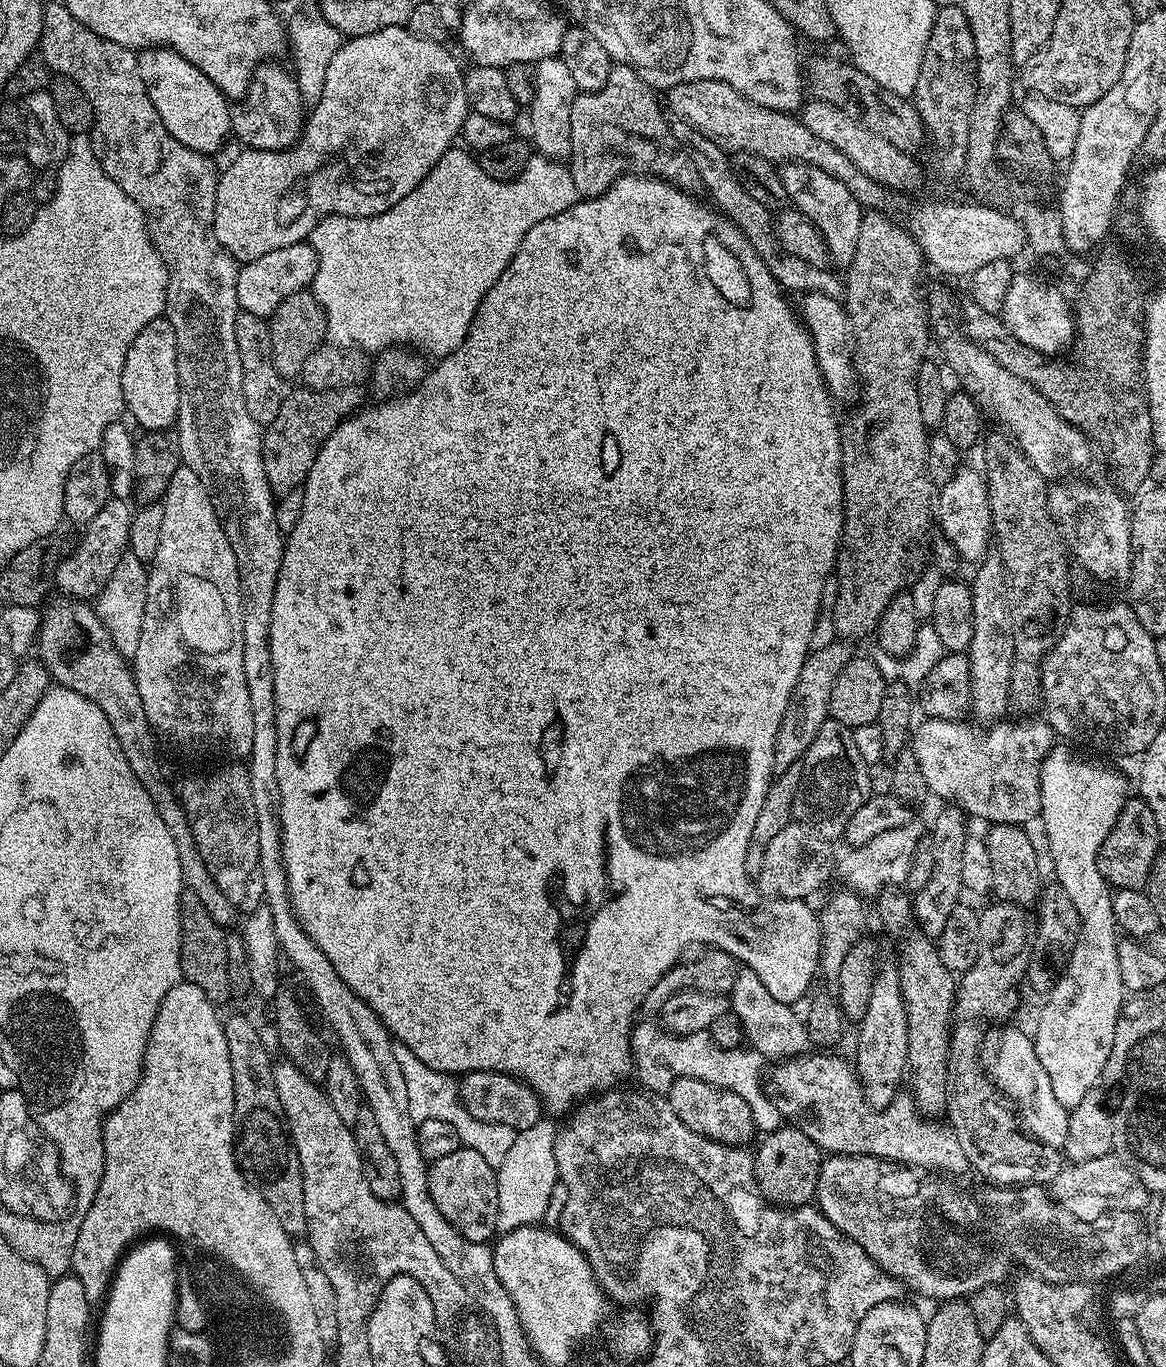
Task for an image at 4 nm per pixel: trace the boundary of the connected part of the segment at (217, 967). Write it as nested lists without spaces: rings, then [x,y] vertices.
[[[190,891],[180,893],[180,975],[187,983],[198,986],[202,994],[206,994],[208,1001],[217,1006],[227,1005],[230,994],[230,970],[226,970],[226,932],[214,918],[210,918],[210,913],[206,911],[206,906],[198,902]]]

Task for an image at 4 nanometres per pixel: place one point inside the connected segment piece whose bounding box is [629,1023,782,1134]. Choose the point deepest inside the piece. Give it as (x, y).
(653, 1050)

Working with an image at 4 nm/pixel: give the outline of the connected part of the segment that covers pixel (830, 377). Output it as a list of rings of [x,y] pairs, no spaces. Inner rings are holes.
[[[817,292],[803,293],[799,311],[802,313],[802,323],[812,337],[816,365],[828,387],[828,395],[833,401],[855,401],[858,396],[858,381],[856,370],[852,366],[852,331],[848,325],[848,315],[840,300],[831,300],[826,294]]]

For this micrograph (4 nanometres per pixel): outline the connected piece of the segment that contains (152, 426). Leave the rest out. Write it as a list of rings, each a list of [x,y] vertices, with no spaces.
[[[161,318],[142,326],[138,338],[134,338],[134,342],[130,342],[130,350],[126,350],[126,362],[122,366],[122,394],[127,415],[132,415],[141,424],[144,432],[162,432],[175,425],[176,415],[180,409],[178,346],[174,326],[170,326],[167,318]]]

